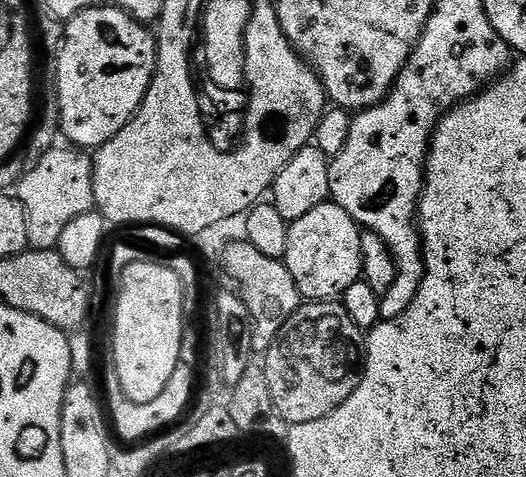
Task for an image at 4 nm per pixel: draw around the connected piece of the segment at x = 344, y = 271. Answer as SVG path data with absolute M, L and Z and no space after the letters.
M331 200L323 202L314 212L306 212L297 222L288 227L288 243L282 259L287 266L290 276L294 276L294 284L298 284L301 295L308 300L336 300L350 288L350 284L361 281L364 269L362 268L362 240L358 225L338 203Z

